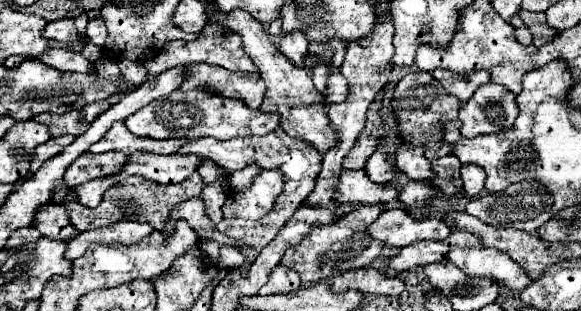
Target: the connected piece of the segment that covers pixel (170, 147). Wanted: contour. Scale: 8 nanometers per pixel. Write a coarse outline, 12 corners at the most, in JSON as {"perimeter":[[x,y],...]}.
{"perimeter":[[115,123],[91,153],[149,151],[179,153],[191,139],[155,141],[135,137],[125,123]]}

